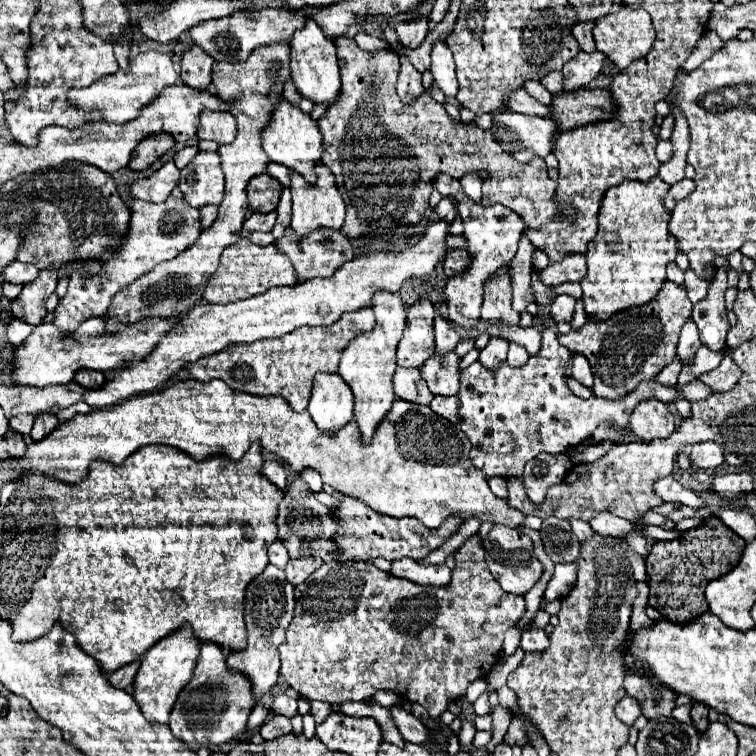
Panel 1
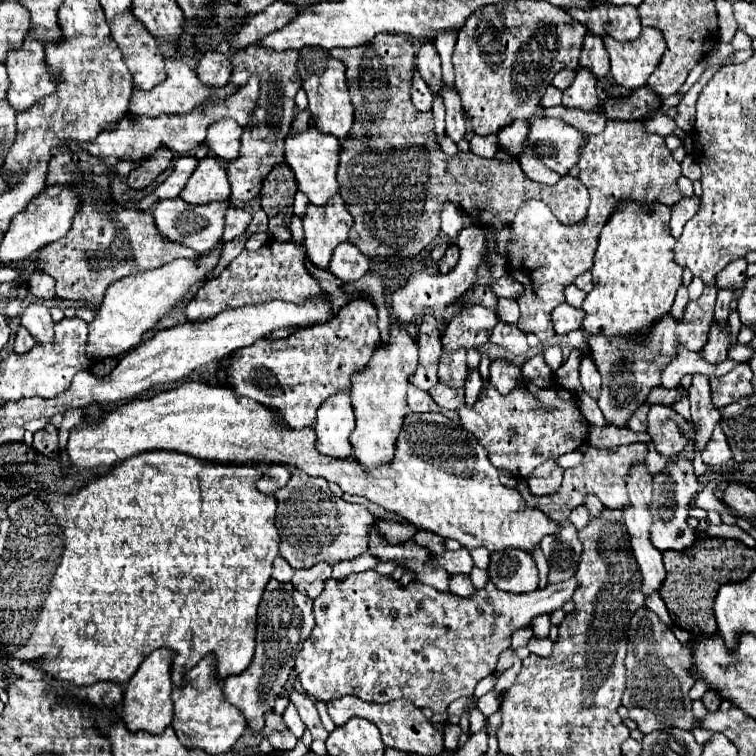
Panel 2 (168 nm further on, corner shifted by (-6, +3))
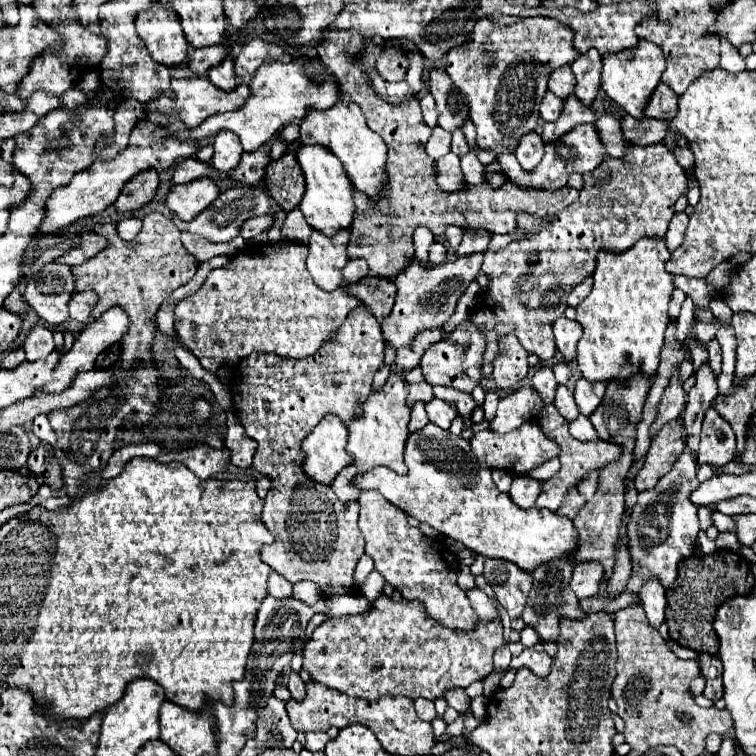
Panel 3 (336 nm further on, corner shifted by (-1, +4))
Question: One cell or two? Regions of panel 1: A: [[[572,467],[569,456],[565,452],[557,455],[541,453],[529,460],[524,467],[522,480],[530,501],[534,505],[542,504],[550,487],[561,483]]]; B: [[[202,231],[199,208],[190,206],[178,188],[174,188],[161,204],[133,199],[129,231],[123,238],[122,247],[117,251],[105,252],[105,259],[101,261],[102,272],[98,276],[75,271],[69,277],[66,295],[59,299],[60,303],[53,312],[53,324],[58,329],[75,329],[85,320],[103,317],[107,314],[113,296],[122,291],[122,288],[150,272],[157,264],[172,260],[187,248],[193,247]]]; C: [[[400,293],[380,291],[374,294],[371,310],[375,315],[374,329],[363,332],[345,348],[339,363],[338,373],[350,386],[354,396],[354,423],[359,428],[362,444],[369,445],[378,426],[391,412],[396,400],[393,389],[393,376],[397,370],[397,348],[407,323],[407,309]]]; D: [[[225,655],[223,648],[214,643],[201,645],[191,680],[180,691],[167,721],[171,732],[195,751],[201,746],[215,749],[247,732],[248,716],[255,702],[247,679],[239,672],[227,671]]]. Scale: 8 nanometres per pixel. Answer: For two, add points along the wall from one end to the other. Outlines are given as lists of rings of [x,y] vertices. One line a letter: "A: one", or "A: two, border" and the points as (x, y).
A: one
B: one
C: one
D: one

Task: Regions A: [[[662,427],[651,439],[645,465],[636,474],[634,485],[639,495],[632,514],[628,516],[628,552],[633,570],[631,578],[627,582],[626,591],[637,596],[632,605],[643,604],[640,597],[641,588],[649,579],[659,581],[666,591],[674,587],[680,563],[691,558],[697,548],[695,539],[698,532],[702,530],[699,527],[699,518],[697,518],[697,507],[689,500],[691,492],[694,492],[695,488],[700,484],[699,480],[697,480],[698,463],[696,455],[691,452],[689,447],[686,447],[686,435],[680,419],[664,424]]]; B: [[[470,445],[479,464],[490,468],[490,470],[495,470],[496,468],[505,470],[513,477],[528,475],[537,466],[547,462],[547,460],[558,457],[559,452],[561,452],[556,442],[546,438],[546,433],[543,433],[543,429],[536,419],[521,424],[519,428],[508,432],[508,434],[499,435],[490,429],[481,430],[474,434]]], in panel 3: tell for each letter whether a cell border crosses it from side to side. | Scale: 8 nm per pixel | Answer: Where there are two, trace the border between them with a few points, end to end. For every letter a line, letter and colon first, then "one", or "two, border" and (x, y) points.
A: two, border (686, 447), (671, 465), (671, 468), (652, 488), (639, 492)
B: one

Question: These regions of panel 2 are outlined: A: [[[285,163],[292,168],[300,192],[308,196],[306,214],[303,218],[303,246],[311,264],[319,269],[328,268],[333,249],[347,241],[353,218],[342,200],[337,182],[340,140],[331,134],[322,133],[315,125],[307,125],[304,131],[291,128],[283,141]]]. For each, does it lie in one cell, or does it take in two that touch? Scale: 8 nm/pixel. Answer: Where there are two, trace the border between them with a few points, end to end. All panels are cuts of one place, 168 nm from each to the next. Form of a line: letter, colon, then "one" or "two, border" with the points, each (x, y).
A: two, border (339, 192), (336, 192), (323, 204), (309, 203)

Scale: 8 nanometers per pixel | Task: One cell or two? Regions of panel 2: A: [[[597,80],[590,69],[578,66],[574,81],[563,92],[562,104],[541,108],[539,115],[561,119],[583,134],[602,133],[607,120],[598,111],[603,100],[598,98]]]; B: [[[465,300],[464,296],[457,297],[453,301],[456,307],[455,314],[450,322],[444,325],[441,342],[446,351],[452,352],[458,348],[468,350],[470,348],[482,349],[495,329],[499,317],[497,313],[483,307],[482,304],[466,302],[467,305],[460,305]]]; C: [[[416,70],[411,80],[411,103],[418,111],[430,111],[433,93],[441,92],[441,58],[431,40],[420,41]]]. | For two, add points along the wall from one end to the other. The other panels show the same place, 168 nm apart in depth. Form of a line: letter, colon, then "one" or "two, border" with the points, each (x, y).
A: two, border (561, 105), (564, 107), (581, 108), (585, 111), (597, 111)
B: one
C: two, border (416, 70), (425, 81), (433, 92)

